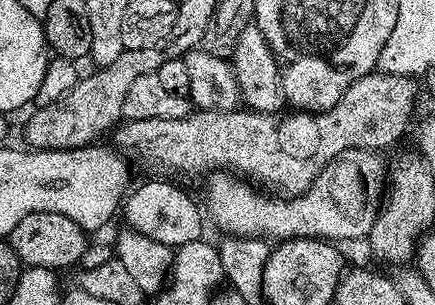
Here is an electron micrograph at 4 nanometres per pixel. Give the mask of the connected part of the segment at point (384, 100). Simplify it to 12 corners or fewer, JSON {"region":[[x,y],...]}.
{"region":[[370,73],[329,111],[122,122],[141,167],[303,195],[332,159],[401,139],[419,83]]}

